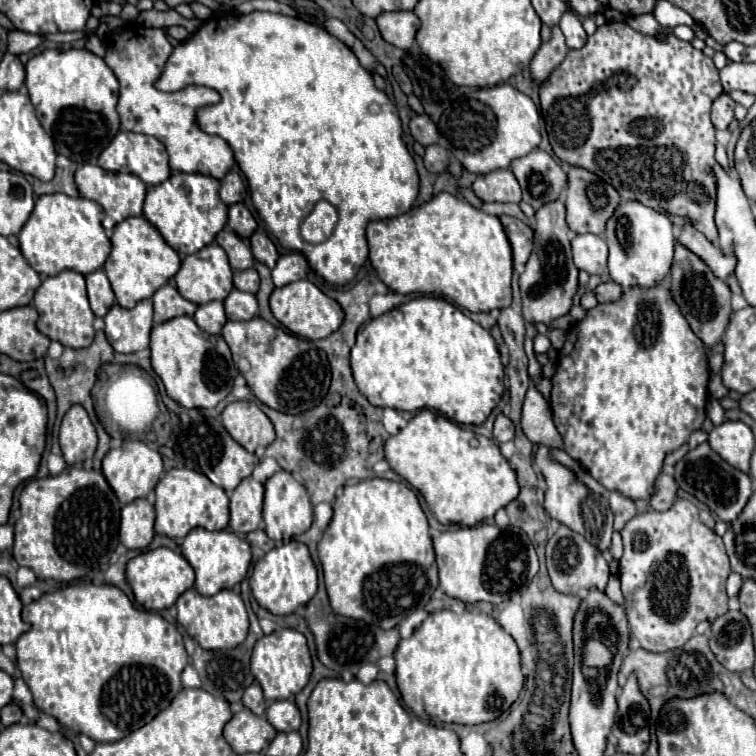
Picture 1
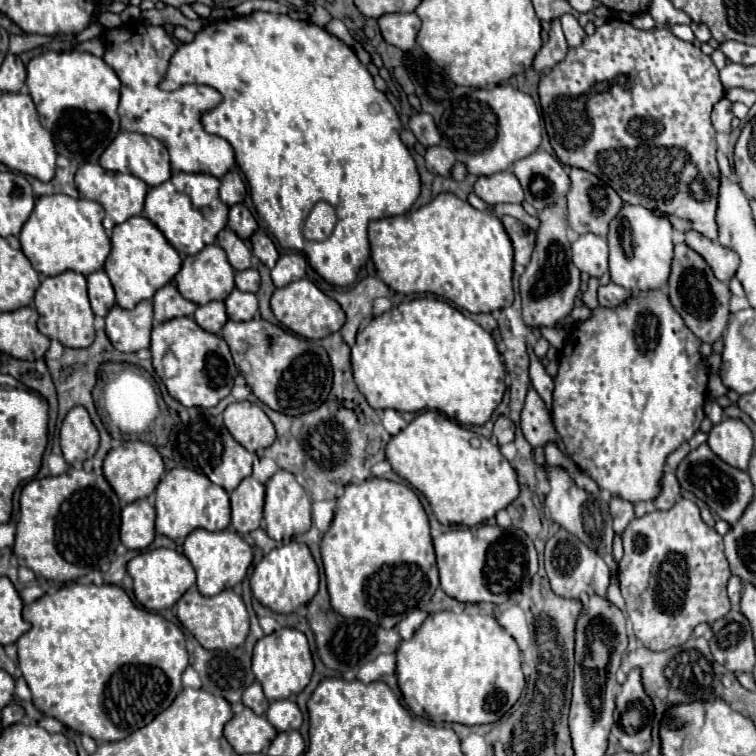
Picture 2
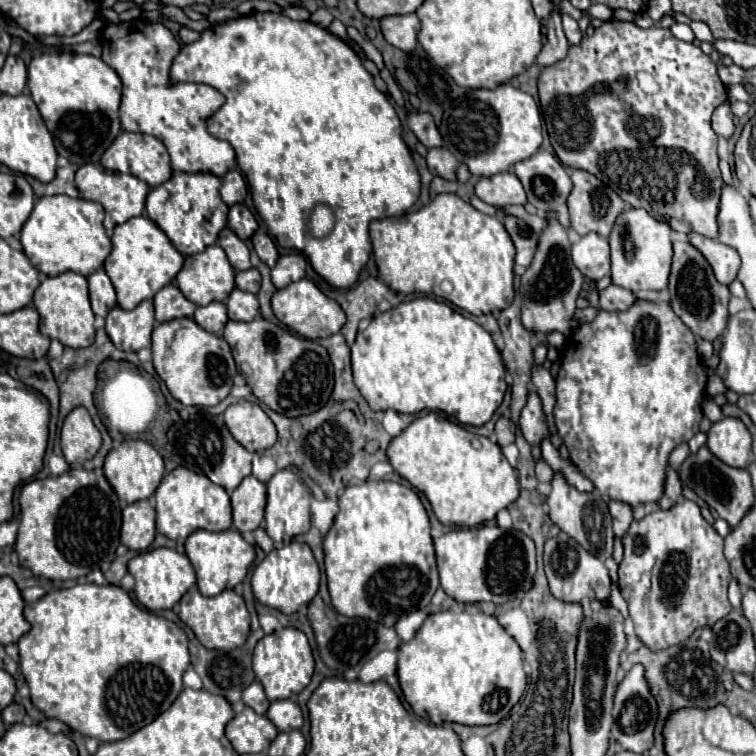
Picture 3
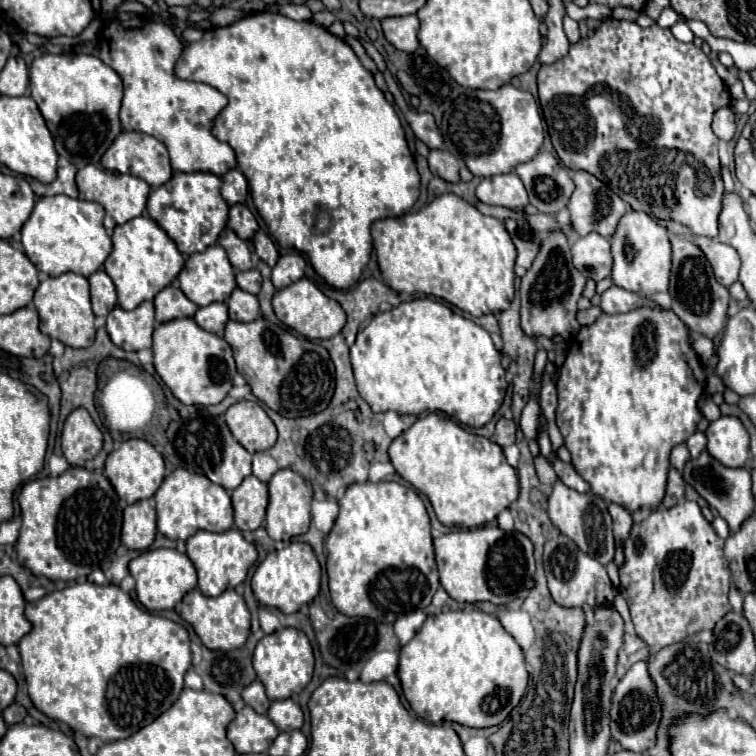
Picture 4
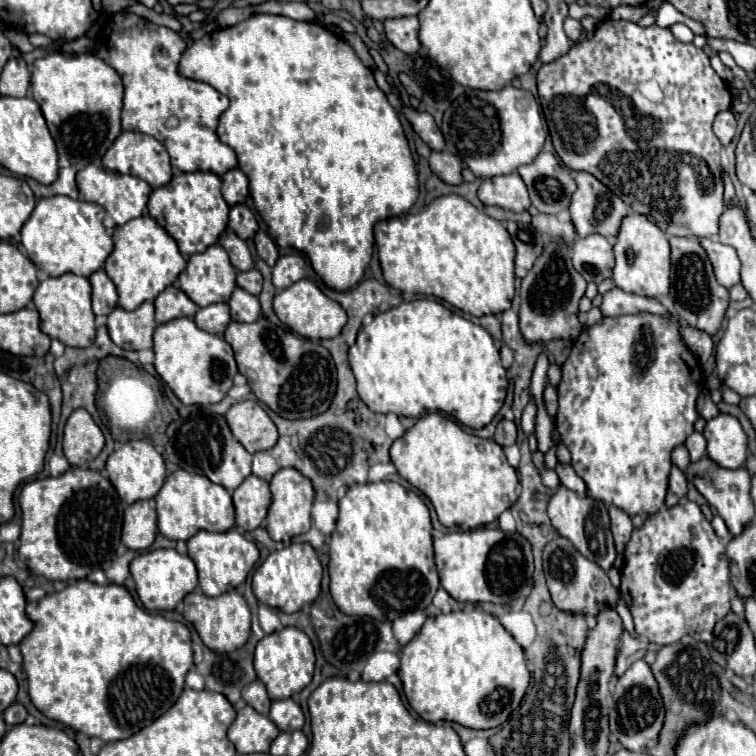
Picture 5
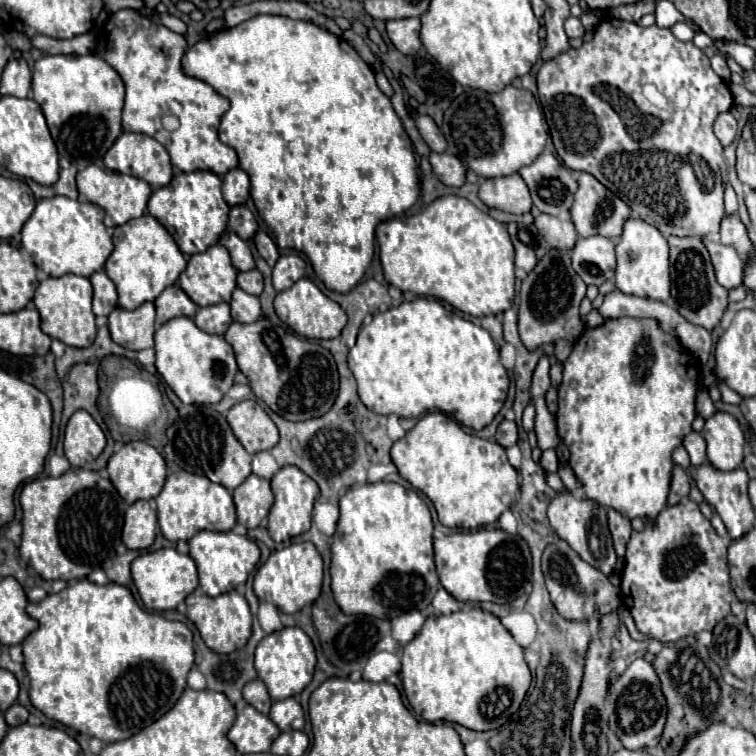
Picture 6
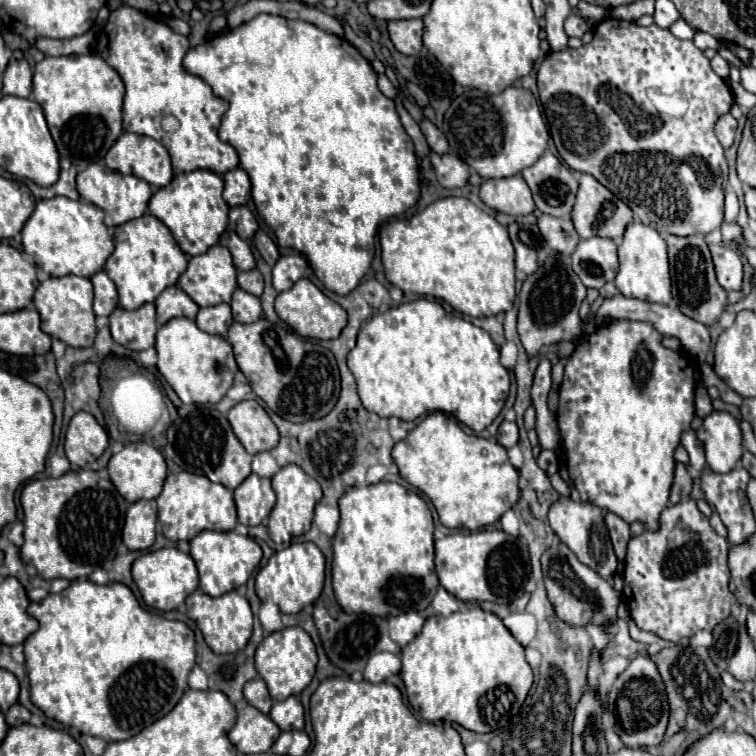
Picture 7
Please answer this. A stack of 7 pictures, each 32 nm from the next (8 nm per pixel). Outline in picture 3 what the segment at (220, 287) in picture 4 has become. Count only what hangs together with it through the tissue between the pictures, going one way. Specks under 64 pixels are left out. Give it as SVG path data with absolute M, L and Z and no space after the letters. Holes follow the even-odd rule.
M218 244L208 246L200 254L188 256L176 280L182 294L198 306L226 302L236 288L234 268L228 264L228 256Z

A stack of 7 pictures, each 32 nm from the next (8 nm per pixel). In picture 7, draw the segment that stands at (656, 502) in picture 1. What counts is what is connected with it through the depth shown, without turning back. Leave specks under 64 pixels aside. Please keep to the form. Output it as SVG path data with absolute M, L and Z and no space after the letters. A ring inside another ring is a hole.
M678 462L676 472L674 472L672 492L670 492L670 504L676 504L676 502L688 498L690 490L692 490L692 476L688 474L688 468L682 462Z

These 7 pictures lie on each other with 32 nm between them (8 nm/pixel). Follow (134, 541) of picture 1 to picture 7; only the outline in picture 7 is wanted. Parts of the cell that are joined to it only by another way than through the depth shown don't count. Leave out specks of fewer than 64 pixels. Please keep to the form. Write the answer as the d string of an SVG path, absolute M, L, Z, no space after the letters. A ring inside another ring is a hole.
M148 500L134 502L126 512L122 540L128 550L148 550L156 538L156 510Z

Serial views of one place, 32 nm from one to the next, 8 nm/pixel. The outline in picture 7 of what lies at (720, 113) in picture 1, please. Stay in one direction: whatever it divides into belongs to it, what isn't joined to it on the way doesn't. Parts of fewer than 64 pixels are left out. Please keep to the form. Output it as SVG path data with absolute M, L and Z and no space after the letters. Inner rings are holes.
M724 114L716 122L716 136L718 136L718 140L720 140L720 144L724 148L732 146L734 136L736 136L736 126L738 126L738 122L736 122L736 118L732 114Z

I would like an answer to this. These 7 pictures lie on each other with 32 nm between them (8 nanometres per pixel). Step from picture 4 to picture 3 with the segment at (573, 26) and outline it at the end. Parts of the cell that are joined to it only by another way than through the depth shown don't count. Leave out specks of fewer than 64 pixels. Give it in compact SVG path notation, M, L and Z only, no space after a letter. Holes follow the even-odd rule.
M568 14L562 16L562 24L564 24L564 34L568 38L570 44L578 44L582 40L582 32L578 28L578 22L574 18L570 18Z

